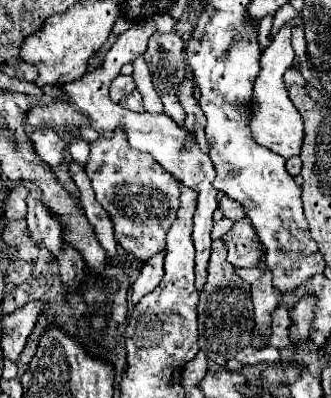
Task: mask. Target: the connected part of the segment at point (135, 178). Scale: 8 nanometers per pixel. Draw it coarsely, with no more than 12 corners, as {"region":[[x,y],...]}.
{"region":[[122,131],[90,143],[86,173],[140,261],[164,249],[178,181]]}

